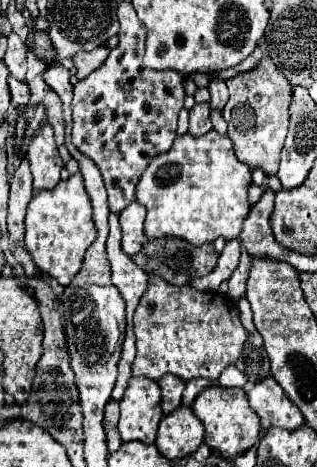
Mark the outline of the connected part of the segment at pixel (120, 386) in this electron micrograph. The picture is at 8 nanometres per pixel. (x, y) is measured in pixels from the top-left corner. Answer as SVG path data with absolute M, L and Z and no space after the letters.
M122 352L120 364L118 364L118 380L116 380L116 386L112 392L114 400L120 400L124 396L124 390L126 390L128 380L130 380L130 366L134 362L134 356L136 356L136 352Z

